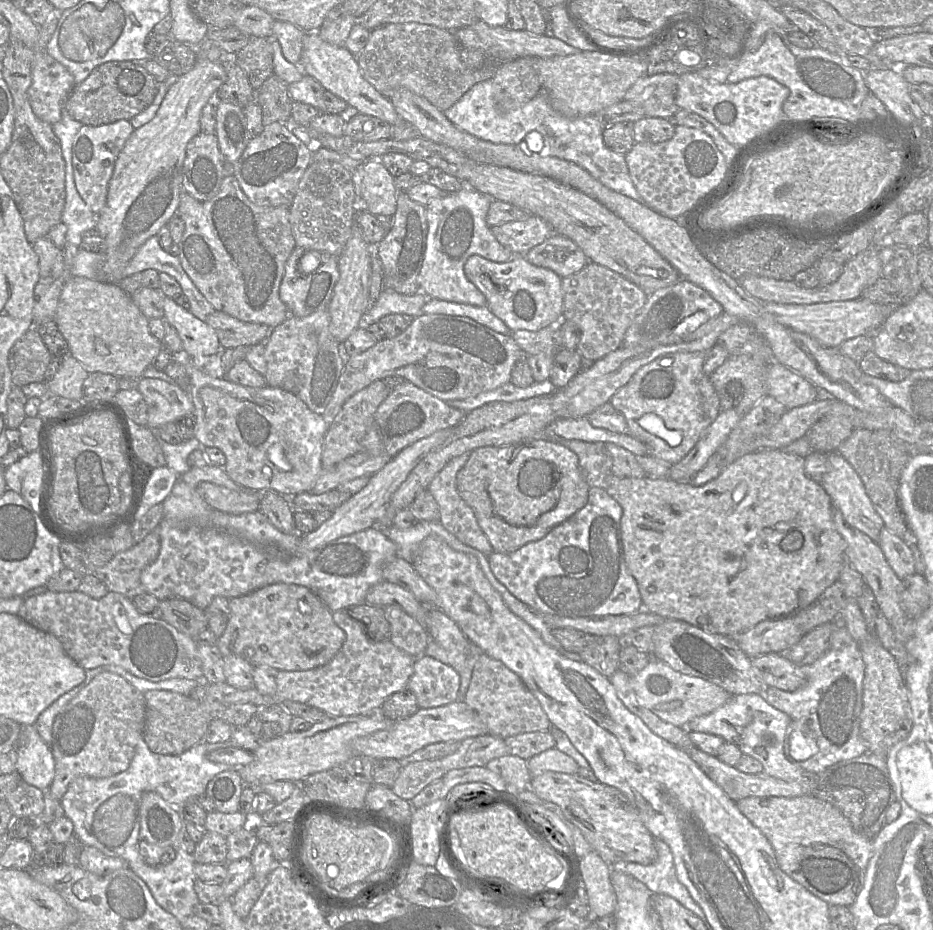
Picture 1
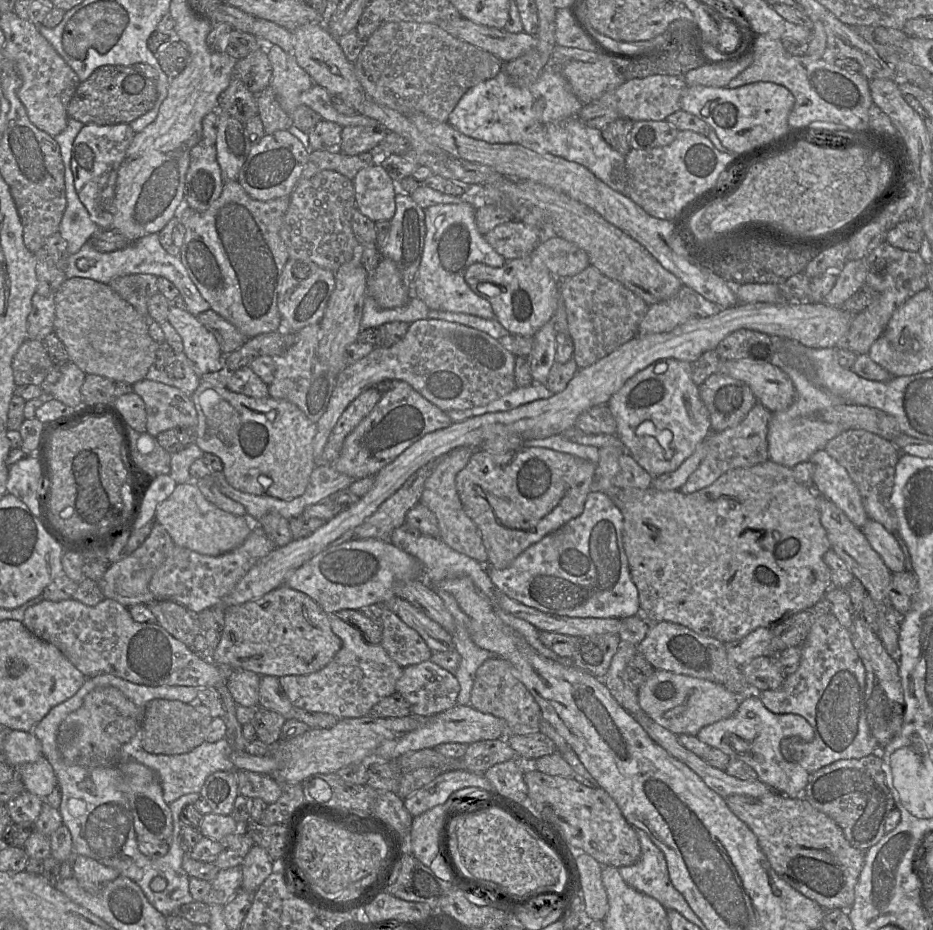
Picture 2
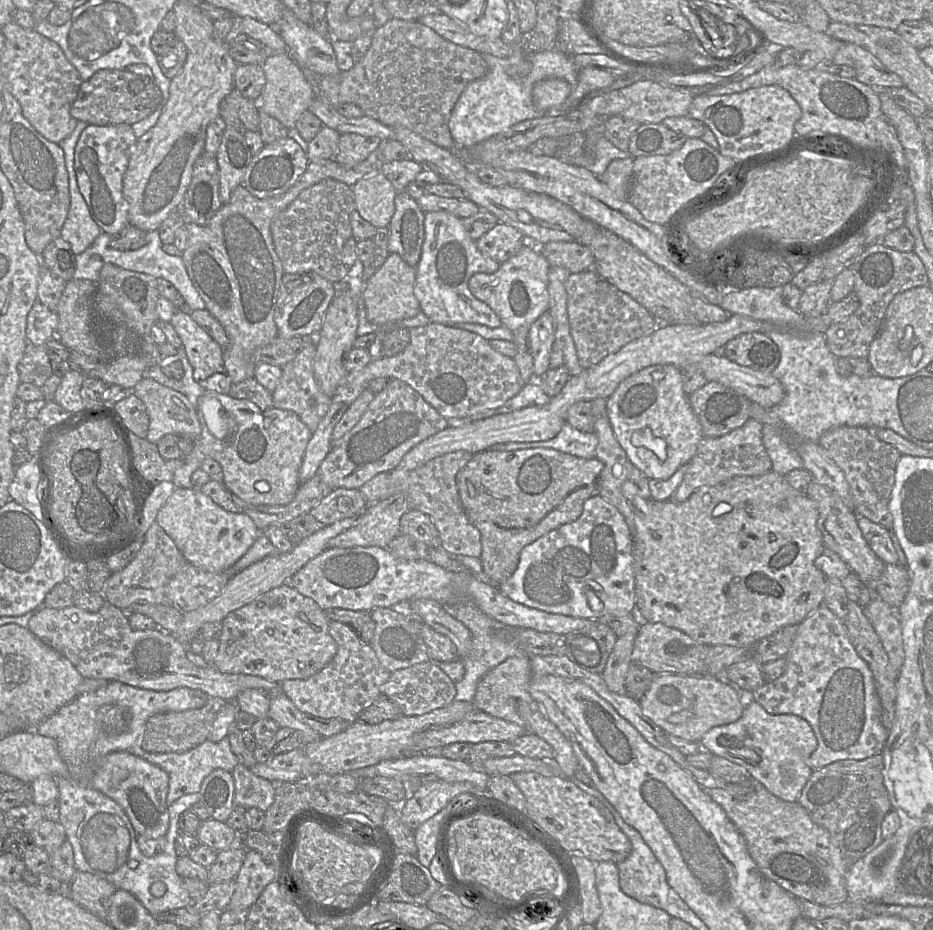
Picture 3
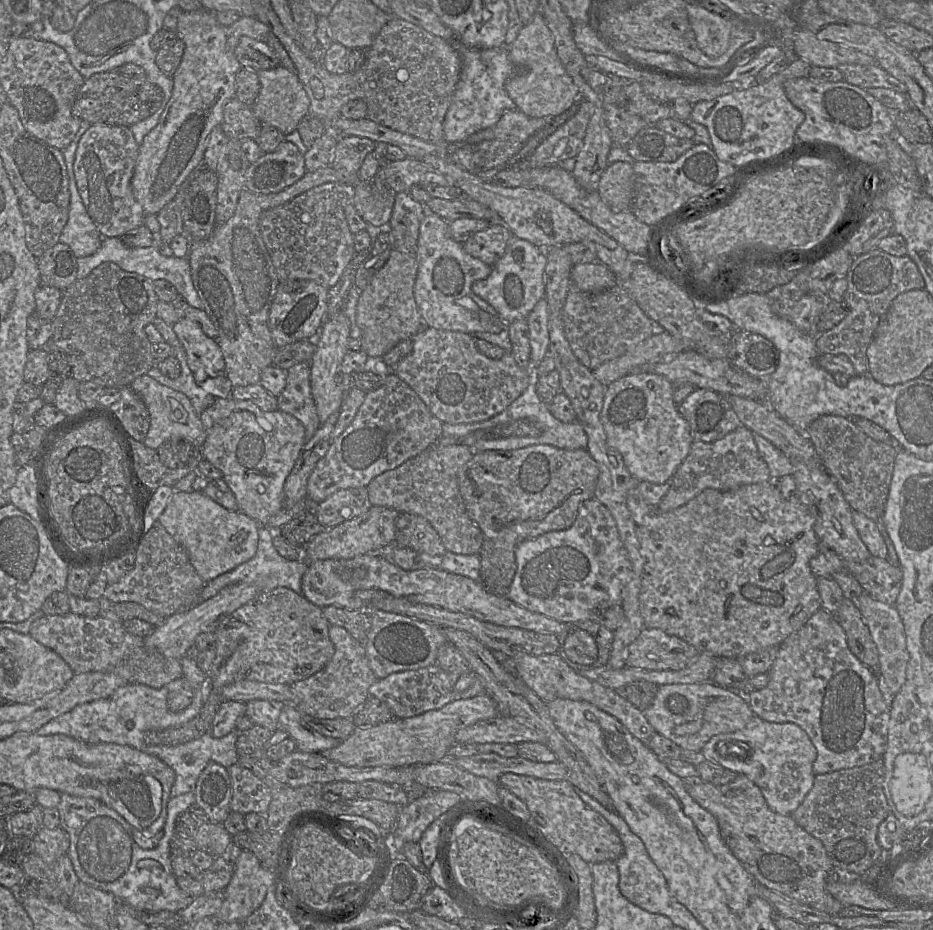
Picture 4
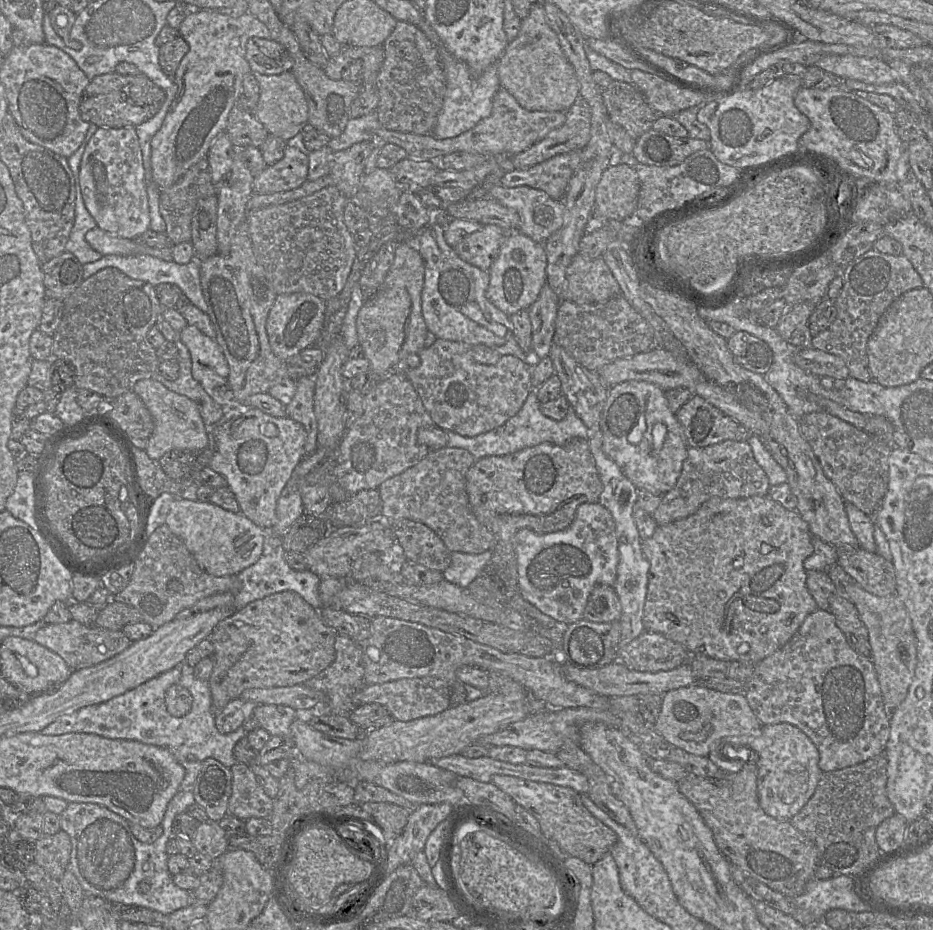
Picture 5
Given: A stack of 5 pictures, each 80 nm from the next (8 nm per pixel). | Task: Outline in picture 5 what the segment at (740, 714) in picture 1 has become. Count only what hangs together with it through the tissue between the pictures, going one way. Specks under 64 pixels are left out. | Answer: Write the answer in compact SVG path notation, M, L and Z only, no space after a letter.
M789 723L763 725L756 735L732 736L717 740L711 746L708 758L727 773L738 773L747 763L756 761L759 804L766 814L780 821L791 820L806 805L822 775L818 765L818 749L803 731Z

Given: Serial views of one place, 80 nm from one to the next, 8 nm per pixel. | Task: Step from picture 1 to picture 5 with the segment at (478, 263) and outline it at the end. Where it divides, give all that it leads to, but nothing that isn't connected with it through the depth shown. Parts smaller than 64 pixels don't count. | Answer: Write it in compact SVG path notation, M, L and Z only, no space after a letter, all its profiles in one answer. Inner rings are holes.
M507 232L499 255L488 271L490 280L486 292L487 298L509 316L529 309L546 284L546 267L547 255L544 243L537 243L519 232ZM514 250L521 252L520 261L512 258Z

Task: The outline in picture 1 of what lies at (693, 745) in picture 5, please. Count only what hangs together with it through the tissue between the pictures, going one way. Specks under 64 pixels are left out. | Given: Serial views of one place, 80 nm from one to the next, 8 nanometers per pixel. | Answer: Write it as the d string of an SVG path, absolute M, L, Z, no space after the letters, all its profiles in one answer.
M655 658L639 673L630 676L630 686L640 704L662 720L684 728L688 728L688 723L694 718L713 712L731 697L723 688L703 678L678 672Z

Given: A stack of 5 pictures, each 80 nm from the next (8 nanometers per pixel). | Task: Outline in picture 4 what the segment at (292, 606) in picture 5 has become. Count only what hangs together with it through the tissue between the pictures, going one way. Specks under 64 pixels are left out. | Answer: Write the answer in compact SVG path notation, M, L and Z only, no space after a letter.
M277 587L260 592L254 599L227 616L216 634L216 656L207 674L210 694L200 713L181 727L149 730L144 734L148 746L173 747L210 732L213 720L224 702L221 691L233 683L250 680L272 684L292 684L322 670L334 655L329 622L322 608L290 588Z

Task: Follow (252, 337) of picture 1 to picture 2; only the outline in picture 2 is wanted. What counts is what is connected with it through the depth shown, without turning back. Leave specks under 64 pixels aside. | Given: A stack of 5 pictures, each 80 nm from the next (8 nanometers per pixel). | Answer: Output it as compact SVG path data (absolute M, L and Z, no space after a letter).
M211 309L196 317L215 336L224 355L239 349L248 340L234 325Z

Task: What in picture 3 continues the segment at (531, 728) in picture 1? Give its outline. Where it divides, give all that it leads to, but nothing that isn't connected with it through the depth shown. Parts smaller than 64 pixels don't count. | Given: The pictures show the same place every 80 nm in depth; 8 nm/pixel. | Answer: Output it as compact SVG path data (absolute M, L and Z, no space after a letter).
M518 654L506 659L482 677L477 685L473 704L476 709L491 716L526 728L526 724L519 714L519 704L531 703L533 701L529 691L530 683L530 657L524 654Z

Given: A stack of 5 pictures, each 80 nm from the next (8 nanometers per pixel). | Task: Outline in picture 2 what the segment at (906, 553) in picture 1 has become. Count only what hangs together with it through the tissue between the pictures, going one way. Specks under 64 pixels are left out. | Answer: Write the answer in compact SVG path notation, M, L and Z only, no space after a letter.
M868 519L860 528L870 546L882 558L884 564L892 572L906 570L904 554L894 537L880 523Z

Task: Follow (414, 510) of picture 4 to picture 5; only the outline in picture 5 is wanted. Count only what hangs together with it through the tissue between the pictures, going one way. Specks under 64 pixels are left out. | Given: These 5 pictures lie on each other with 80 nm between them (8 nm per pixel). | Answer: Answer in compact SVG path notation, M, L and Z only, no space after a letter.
M446 446L429 451L416 465L387 479L378 487L382 500L381 519L389 524L401 519L421 522L440 537L450 552L478 554L491 550L495 537L474 515L466 491L466 474L475 461L475 457L464 448Z

